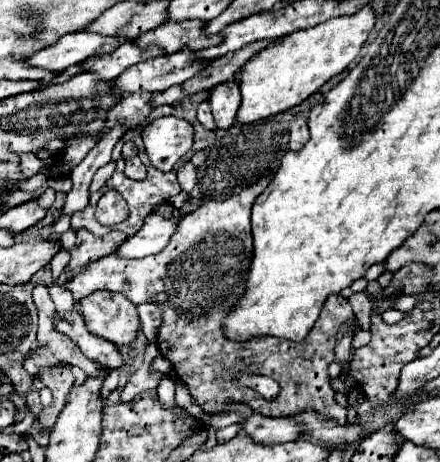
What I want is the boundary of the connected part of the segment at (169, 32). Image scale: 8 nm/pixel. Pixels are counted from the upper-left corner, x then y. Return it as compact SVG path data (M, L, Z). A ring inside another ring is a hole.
M181 21L181 23L163 23L157 29L147 31L145 35L141 35L139 39L135 39L133 43L141 49L147 47L161 47L165 51L165 55L171 55L175 51L181 49L189 49L189 51L197 51L203 47L211 47L215 43L219 43L219 37L203 37L203 27L205 23L199 21Z

